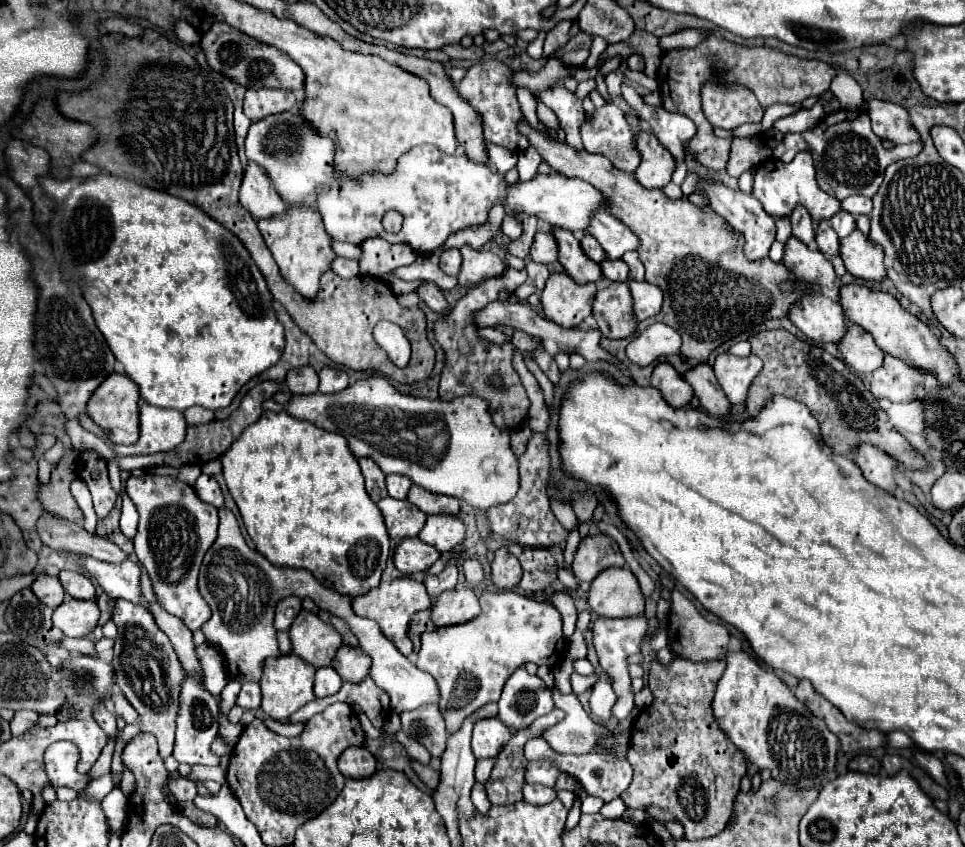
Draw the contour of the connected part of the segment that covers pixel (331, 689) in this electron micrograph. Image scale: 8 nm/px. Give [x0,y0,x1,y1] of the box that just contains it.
[315,668,343,698]

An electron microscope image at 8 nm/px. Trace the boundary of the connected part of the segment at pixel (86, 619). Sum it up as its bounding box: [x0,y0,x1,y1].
[53,598,99,638]

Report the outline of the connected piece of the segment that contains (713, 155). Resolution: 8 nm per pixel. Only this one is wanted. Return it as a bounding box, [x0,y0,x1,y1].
[657,34,837,170]

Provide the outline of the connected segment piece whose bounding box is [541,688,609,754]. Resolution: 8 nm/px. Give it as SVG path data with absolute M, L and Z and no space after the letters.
M553 688L555 706L565 712L565 718L547 728L541 738L559 754L589 754L597 748L597 740L607 736L607 728L595 724L583 710L575 694L561 694Z

